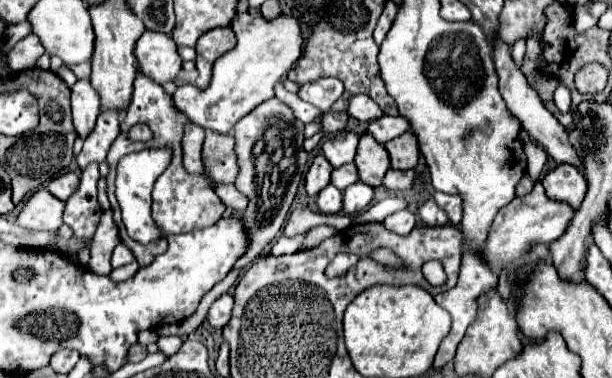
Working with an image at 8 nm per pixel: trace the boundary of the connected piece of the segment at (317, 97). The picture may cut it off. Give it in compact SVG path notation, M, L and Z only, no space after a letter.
M320 78L316 82L300 86L298 96L306 102L312 102L322 112L328 112L332 104L344 94L344 84L336 78Z

